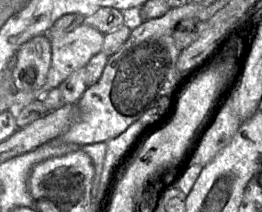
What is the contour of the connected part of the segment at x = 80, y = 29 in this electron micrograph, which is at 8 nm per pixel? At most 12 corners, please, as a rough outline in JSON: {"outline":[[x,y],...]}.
{"outline":[[84,23],[50,38],[42,93],[102,51],[103,33]]}

